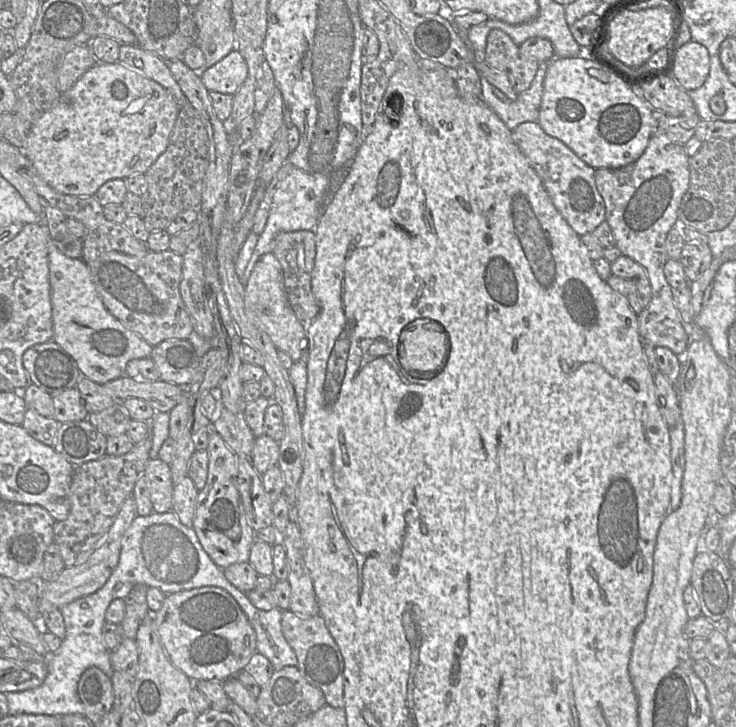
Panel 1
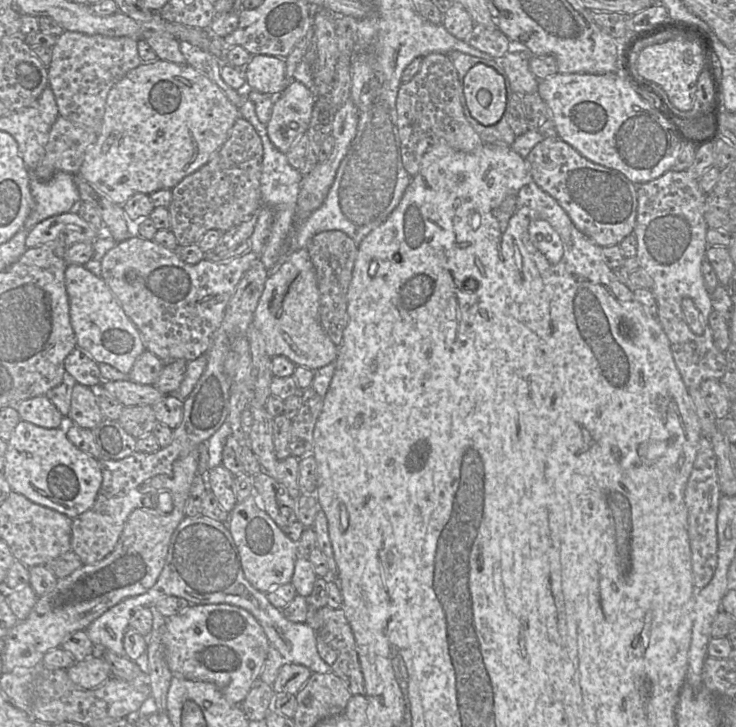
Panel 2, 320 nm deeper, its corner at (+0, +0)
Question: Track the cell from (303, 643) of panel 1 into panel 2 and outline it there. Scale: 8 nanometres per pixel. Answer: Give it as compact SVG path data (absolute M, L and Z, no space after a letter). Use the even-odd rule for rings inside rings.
M321 607L308 616L307 623L316 632L317 650L352 695L365 695L365 682L351 625L343 608Z

